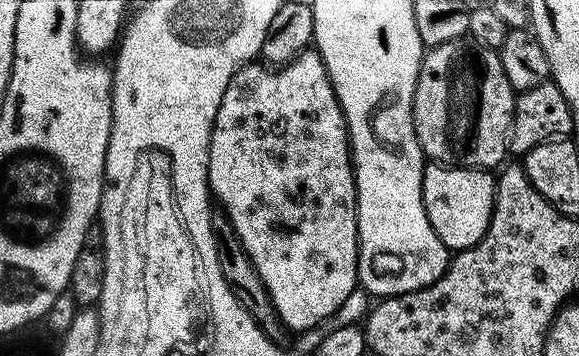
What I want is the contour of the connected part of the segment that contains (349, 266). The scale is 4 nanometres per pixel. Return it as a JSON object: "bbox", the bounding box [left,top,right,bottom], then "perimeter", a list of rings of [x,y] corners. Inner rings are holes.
{"bbox":[208,50,359,333],"perimeter":[[[317,50],[301,51],[290,63],[278,66],[263,65],[251,61],[232,77],[224,97],[220,101],[220,109],[216,113],[214,128],[210,134],[210,160],[208,161],[208,181],[210,194],[215,200],[222,202],[221,210],[234,227],[238,239],[247,251],[256,273],[263,279],[263,285],[270,294],[275,311],[280,317],[283,328],[290,327],[294,333],[314,328],[336,315],[340,305],[348,300],[348,295],[359,286],[358,282],[358,190],[354,180],[354,161],[350,153],[350,134],[346,128],[346,118],[342,112],[340,101],[332,89],[332,81],[328,77],[328,69],[318,55]]]}

